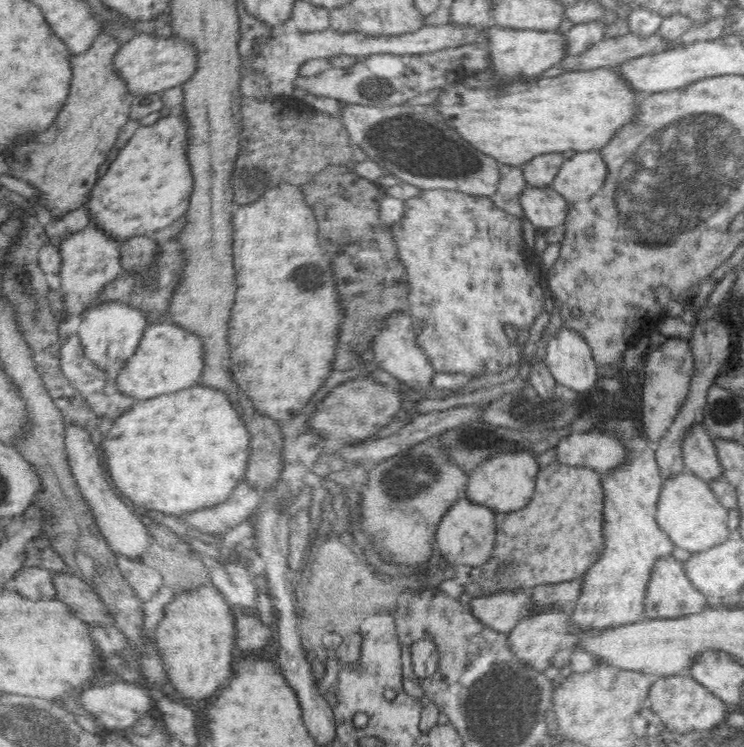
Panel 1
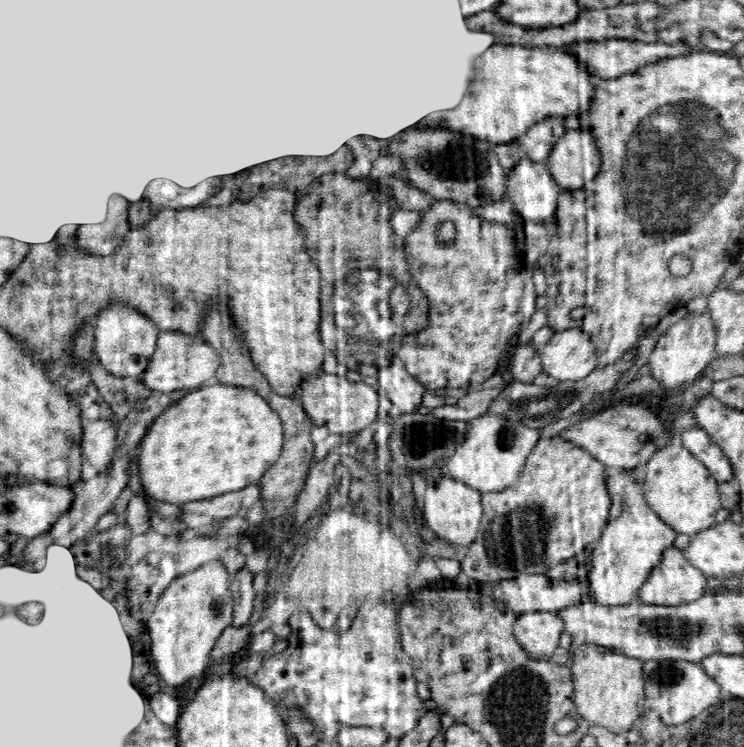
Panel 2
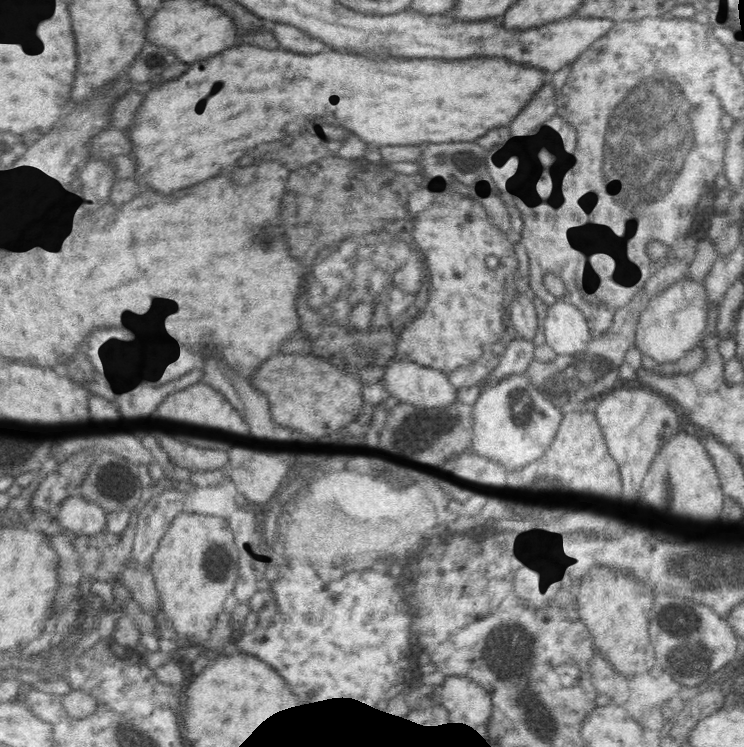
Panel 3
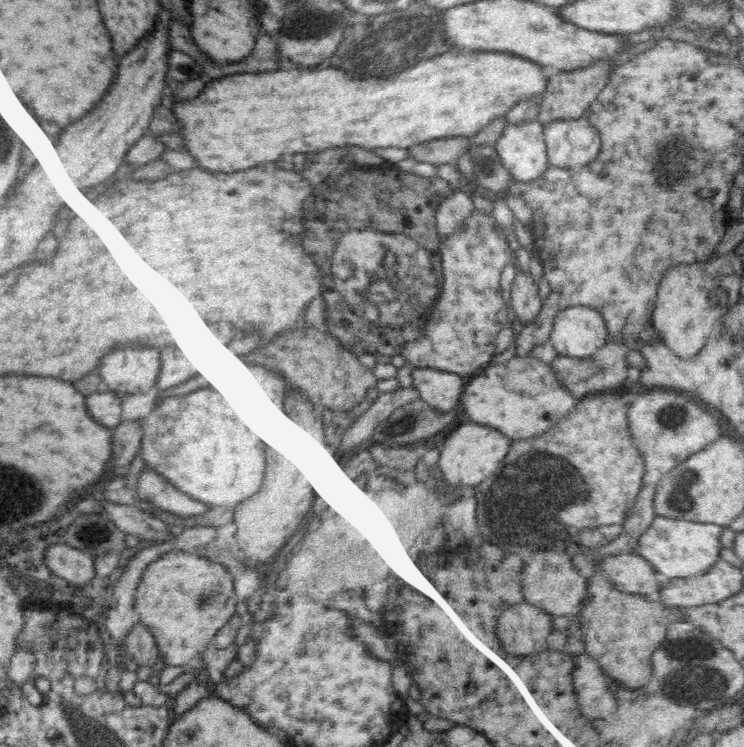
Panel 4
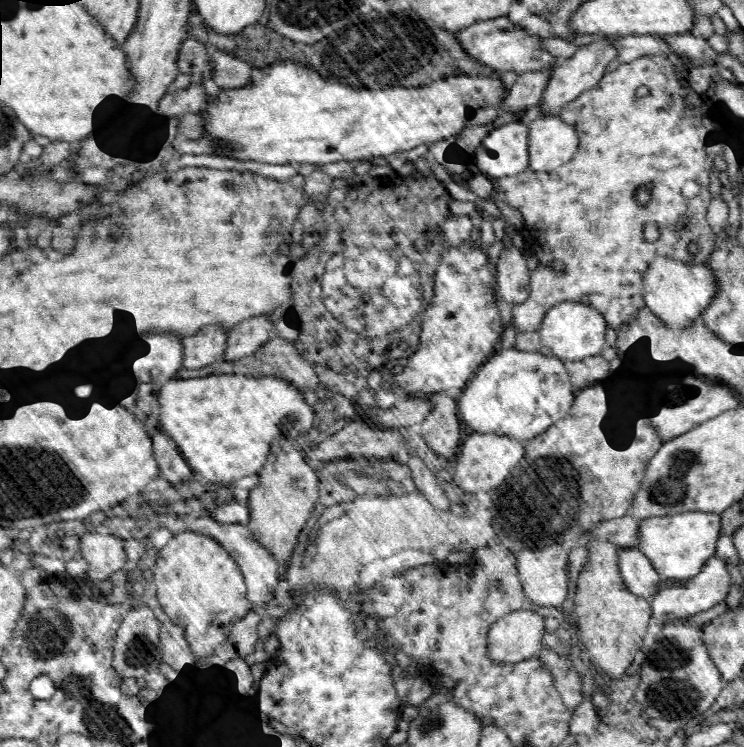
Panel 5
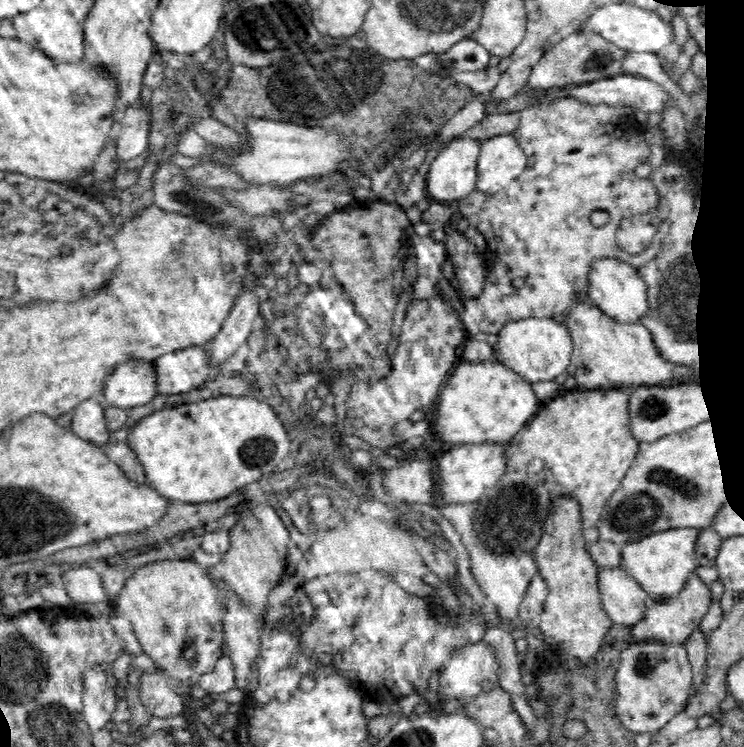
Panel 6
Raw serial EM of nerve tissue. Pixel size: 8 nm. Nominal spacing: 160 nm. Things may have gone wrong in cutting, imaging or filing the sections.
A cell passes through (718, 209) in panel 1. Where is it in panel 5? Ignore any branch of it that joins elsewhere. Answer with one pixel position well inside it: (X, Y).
(584, 214)

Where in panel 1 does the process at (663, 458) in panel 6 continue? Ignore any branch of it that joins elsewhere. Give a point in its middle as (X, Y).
(694, 519)

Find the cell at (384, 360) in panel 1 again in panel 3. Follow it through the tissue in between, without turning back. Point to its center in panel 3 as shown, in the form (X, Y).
(415, 384)

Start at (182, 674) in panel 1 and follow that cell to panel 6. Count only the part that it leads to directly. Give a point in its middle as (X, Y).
(176, 609)

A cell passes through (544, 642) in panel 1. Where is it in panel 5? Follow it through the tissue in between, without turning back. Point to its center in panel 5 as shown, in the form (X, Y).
(520, 637)

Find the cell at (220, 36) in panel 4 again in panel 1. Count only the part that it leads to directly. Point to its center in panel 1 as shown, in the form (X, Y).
(151, 65)

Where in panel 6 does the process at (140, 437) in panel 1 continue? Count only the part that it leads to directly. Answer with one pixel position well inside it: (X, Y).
(201, 452)

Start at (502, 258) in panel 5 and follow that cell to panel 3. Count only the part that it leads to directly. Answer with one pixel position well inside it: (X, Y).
(523, 315)

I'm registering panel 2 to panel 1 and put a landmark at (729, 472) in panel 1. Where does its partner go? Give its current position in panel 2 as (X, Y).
(723, 457)

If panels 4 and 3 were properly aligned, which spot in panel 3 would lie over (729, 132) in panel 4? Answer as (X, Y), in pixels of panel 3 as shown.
(692, 103)

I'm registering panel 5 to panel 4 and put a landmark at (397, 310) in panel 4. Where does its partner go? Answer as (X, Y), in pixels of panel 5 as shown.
(384, 325)

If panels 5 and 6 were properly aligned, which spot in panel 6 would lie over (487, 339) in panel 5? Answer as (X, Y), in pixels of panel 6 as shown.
(449, 365)

